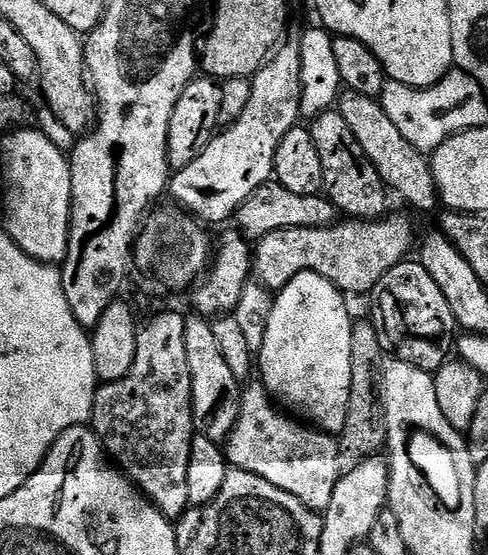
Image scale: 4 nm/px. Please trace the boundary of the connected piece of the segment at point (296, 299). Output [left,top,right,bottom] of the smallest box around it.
[259,272,355,434]

